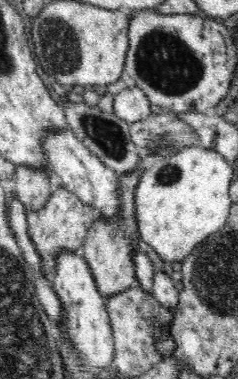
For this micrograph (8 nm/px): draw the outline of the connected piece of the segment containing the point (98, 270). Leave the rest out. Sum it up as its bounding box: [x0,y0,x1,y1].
[79,171,143,299]

